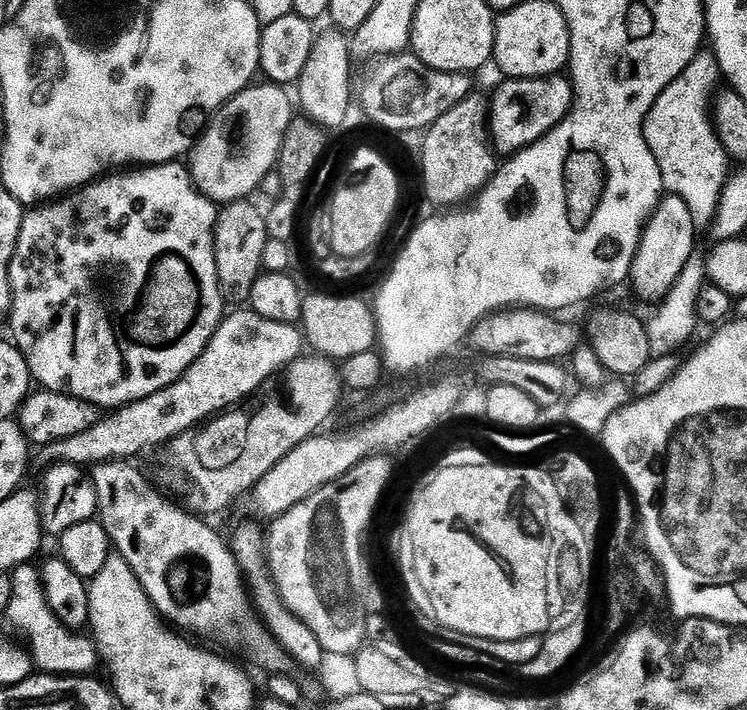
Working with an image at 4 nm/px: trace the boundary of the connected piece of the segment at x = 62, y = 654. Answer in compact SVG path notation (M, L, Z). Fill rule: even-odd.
M31 563L21 564L11 573L12 597L6 613L7 619L12 619L13 624L28 639L26 644L33 665L41 673L79 677L91 673L88 671L98 664L95 645L87 635L72 633L59 621L48 605L41 569L32 567Z

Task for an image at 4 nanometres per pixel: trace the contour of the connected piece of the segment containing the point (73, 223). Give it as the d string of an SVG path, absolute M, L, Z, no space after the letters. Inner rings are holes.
M173 162L170 164L144 166L139 170L125 172L128 172L125 176L116 176L120 174L105 175L103 178L97 179L91 184L86 184L83 188L73 191L63 198L41 203L31 210L25 211L24 221L20 227L20 237L14 250L14 258L10 262L10 286L12 287L10 321L12 320L13 336L11 336L11 339L16 347L20 349L20 353L26 358L28 371L32 373L33 381L49 392L64 392L67 396L90 402L101 410L123 408L124 405L132 404L136 400L146 399L156 391L160 391L178 380L191 367L192 363L203 354L204 348L207 347L215 332L219 330L219 326L226 315L226 301L223 292L220 291L220 283L216 273L216 259L214 258L214 234L216 233L216 218L218 215L217 205L196 191L196 188L192 185L192 177L189 176L188 169L183 163ZM126 276L144 276L144 282L138 280L138 288L130 290L128 284L136 284L136 280L134 282L126 280ZM152 298L156 298L156 300L164 300L166 298L166 304L170 304L168 300L174 298L174 302L172 302L174 306L170 308L172 322L170 322L170 318L164 318L164 306L162 306L162 318L152 322L154 326L150 324L150 328L170 328L166 332L168 338L164 340L164 346L158 346L158 348L150 350L150 380L146 376L138 378L138 380L120 378L118 350L116 350L118 346L116 344L118 344L118 340L122 336L126 336L130 340L136 340L140 344L146 344L146 342L142 342L142 338L132 338L132 328L136 328L134 324L140 324L138 322L140 314L146 310L148 304L152 304L150 302Z

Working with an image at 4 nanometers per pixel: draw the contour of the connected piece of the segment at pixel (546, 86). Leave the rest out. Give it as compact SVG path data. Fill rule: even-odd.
M563 75L534 80L515 78L503 81L488 102L488 112L496 112L496 138L490 142L500 156L510 156L540 140L556 124L560 124L572 108L572 83Z

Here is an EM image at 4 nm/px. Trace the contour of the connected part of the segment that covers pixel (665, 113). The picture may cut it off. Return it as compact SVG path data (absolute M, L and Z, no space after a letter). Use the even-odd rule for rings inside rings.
M701 51L682 70L682 74L654 102L644 120L644 137L658 162L664 192L682 198L690 208L697 226L711 225L724 185L730 179L730 161L722 142L716 136L714 116L710 109L717 95L716 83L721 83L720 67L711 51Z

